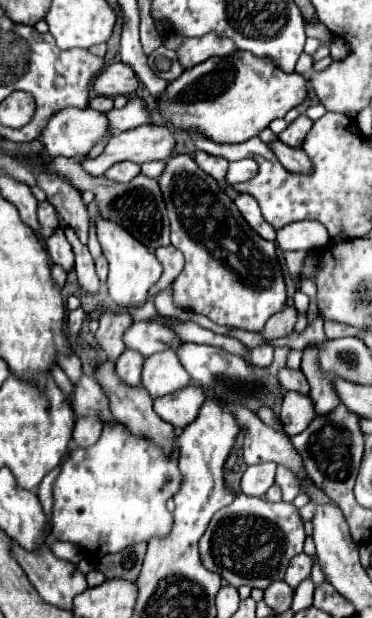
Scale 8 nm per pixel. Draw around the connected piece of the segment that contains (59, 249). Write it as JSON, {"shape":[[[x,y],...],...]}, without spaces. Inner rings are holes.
{"shape":[[[59,228],[51,238],[47,238],[47,252],[53,264],[59,264],[65,272],[73,270],[73,252],[71,252],[71,244],[67,242],[63,228]]]}

